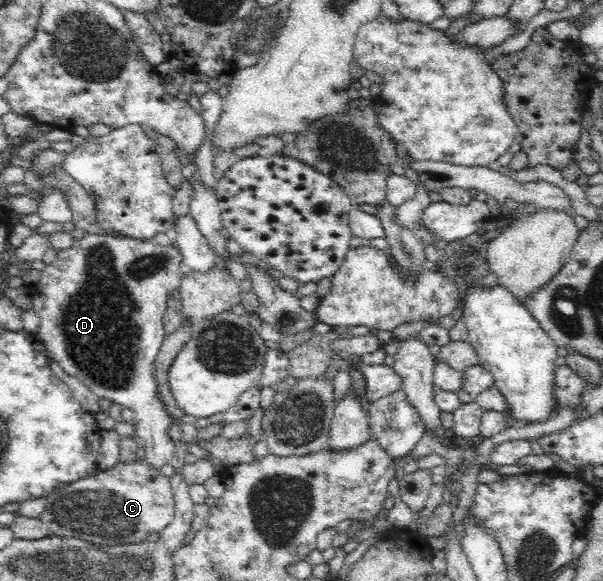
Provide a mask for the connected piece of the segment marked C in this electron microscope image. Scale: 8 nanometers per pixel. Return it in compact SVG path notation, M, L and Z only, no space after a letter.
M146 457L137 458L135 462L119 460L107 471L99 471L94 476L59 485L46 496L46 507L39 519L49 527L53 535L78 538L94 545L115 546L145 542L149 534L160 533L173 520L176 512L174 494L170 479L151 466Z

